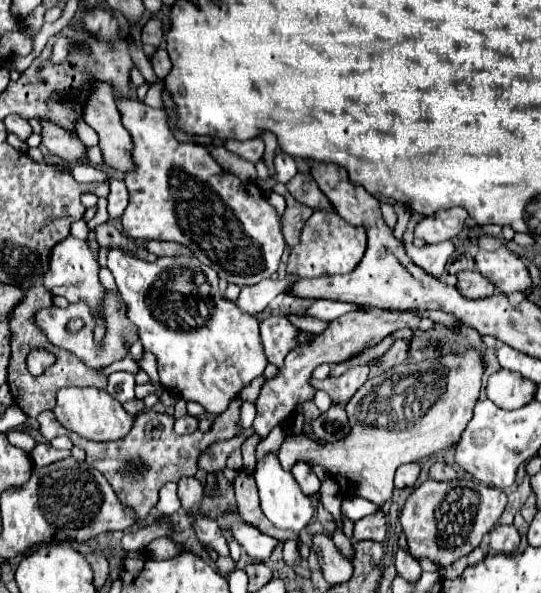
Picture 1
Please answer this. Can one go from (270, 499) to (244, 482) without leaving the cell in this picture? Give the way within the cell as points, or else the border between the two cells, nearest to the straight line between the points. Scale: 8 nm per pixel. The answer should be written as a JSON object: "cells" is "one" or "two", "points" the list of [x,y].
{"cells":"two","points":[[253,474],[258,487],[260,508],[263,510],[264,516],[276,528],[298,534]]}

